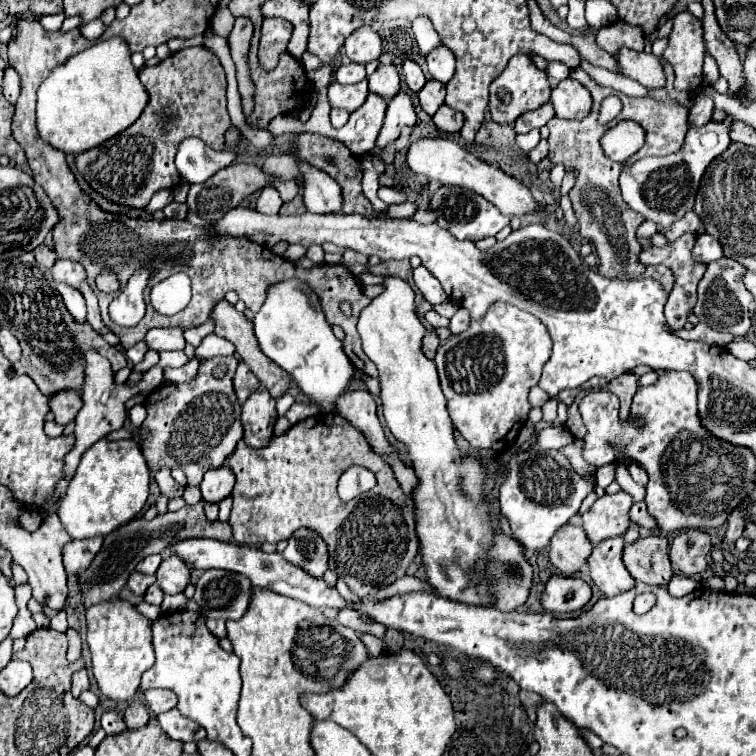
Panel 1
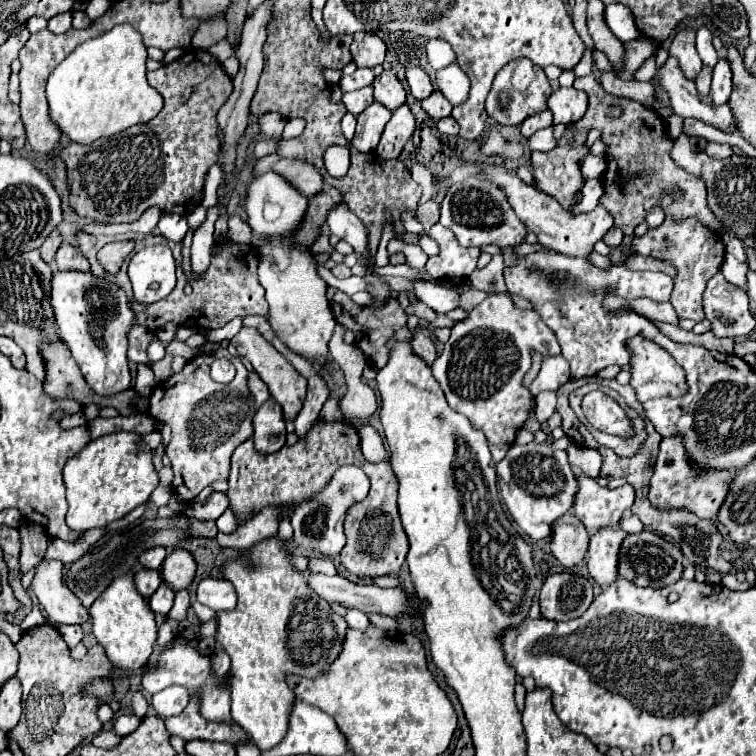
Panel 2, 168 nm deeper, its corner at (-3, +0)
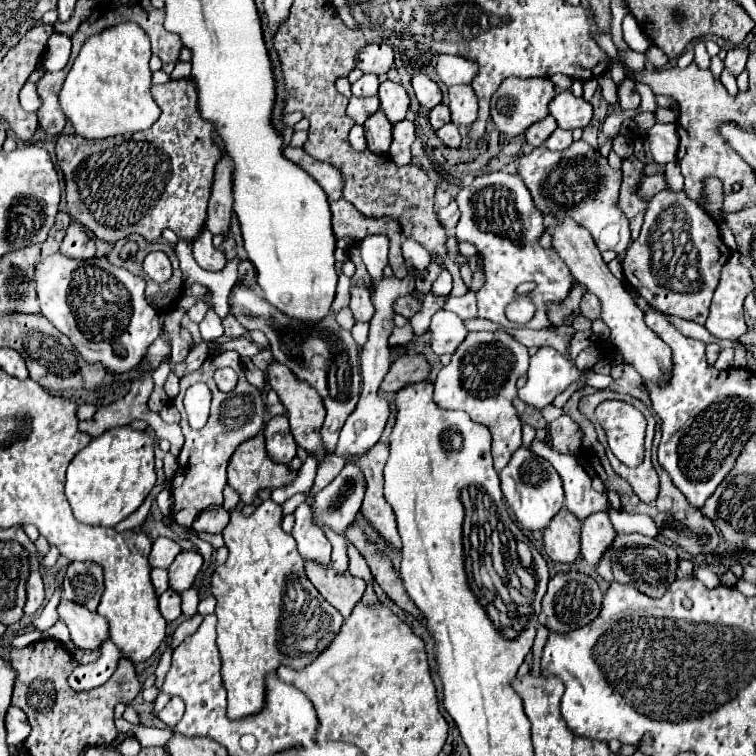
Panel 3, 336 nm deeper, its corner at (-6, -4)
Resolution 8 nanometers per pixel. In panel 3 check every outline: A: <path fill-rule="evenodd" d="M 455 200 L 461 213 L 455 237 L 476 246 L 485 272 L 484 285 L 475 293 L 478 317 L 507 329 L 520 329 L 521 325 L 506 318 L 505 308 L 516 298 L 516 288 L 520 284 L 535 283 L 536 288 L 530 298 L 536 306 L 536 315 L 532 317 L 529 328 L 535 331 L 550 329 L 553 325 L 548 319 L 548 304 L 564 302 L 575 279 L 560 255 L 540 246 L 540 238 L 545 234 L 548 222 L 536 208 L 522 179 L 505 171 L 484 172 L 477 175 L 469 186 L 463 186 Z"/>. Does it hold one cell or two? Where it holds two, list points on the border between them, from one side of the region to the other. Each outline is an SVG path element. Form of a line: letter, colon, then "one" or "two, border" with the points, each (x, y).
A: one

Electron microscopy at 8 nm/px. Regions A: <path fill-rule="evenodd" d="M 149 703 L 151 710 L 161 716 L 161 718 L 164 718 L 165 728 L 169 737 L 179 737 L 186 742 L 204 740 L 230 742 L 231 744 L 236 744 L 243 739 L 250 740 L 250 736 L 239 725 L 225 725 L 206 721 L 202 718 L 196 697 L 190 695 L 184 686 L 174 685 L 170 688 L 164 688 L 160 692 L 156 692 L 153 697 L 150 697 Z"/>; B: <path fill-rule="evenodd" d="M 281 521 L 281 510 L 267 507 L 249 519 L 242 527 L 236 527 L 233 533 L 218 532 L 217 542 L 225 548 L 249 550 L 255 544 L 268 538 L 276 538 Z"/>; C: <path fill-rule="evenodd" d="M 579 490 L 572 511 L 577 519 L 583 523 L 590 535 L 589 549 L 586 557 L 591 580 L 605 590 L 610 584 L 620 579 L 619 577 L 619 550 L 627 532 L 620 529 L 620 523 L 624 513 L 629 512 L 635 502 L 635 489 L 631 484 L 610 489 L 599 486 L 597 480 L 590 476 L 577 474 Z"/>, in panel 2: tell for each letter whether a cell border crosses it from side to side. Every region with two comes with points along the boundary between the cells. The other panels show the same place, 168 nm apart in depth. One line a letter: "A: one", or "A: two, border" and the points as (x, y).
A: two, border (190, 695), (188, 704), (179, 713), (168, 715), (164, 718)
B: one
C: two, border (619, 528), (607, 526), (590, 535)

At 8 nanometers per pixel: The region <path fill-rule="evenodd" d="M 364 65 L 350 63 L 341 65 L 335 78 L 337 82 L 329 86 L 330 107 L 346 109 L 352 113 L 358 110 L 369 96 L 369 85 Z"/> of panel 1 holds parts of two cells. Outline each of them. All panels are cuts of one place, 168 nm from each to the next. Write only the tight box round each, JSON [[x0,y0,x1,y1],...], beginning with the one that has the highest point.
[[335,63,367,85],[327,79,369,113]]

